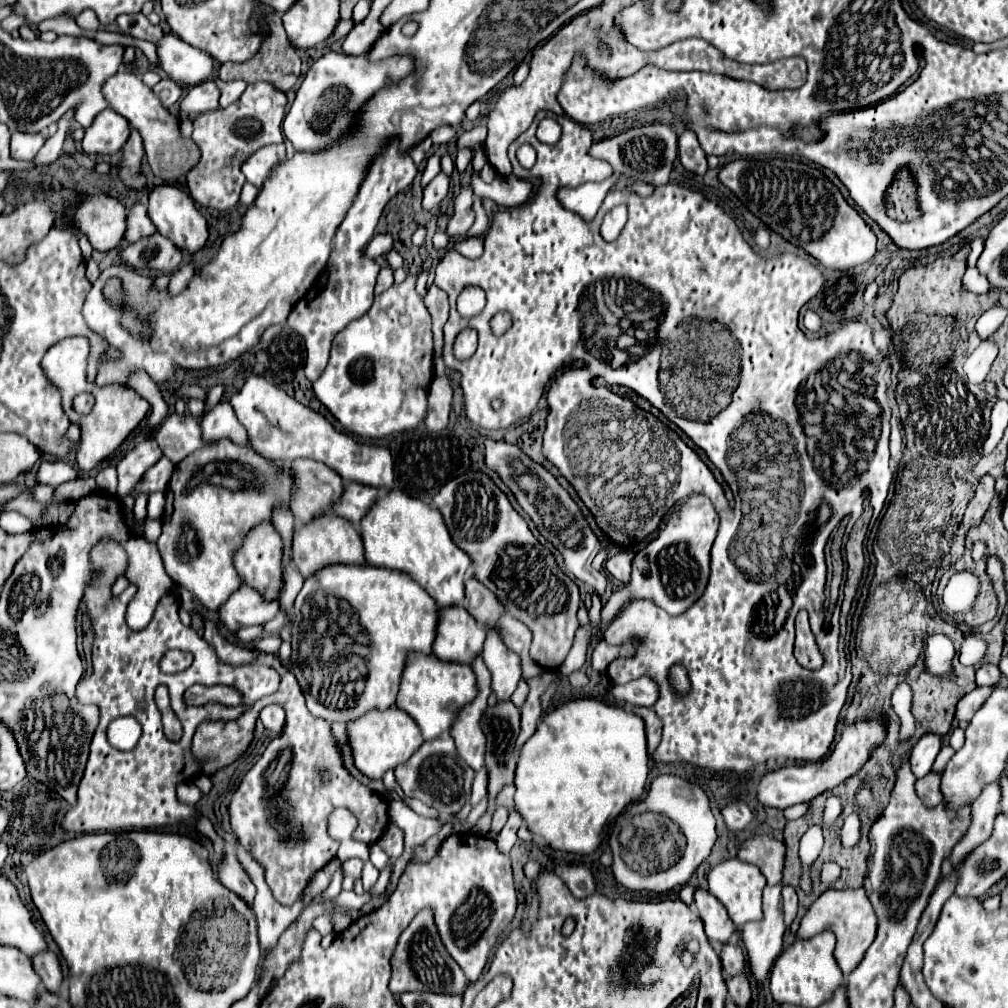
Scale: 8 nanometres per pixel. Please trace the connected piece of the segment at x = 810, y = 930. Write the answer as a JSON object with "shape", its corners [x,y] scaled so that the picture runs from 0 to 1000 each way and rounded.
{"shape":[[[821,882],[821,884],[817,884],[804,898],[802,906],[798,908],[791,930],[802,932],[802,930],[813,926],[815,914],[817,914],[815,922],[827,924],[827,928],[829,928],[829,953],[831,953],[831,959],[835,961],[837,969],[841,969],[851,959],[851,955],[855,953],[859,941],[865,938],[867,928],[871,924],[871,910],[867,908],[867,900],[865,900],[859,884],[857,882],[835,882],[835,884]]]}

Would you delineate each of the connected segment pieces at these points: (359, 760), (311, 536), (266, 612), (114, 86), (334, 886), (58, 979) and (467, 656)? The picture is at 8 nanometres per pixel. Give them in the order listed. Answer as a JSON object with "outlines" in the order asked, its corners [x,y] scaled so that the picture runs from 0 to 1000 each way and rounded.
{"outlines":[[[[387,701],[383,705],[365,705],[361,713],[351,713],[351,717],[343,717],[343,723],[351,761],[367,773],[379,773],[381,765],[391,763],[395,757],[407,753],[407,749],[421,737],[411,713],[407,713],[407,709],[403,709],[395,701]]],[[[327,509],[327,511],[315,511],[315,515],[308,515],[308,519],[302,519],[292,525],[290,533],[290,555],[296,566],[306,572],[312,566],[329,561],[329,559],[361,559],[361,543],[359,543],[359,533],[353,527],[353,523]]],[[[240,580],[228,594],[216,604],[216,616],[222,620],[226,626],[236,626],[240,622],[248,620],[258,620],[262,616],[268,616],[276,610],[276,596],[264,598],[252,586],[250,582]]],[[[127,70],[115,72],[113,76],[109,76],[103,82],[101,92],[103,92],[109,108],[113,108],[123,118],[127,118],[129,126],[139,132],[147,164],[155,176],[159,176],[163,180],[175,180],[181,174],[185,174],[185,170],[188,170],[196,164],[196,158],[198,158],[196,144],[192,142],[190,136],[183,136],[179,132],[177,114],[173,114],[165,106],[161,106],[161,100],[151,92],[149,86],[145,86],[141,82],[141,76],[137,72],[127,72]]],[[[335,860],[335,864],[329,868],[329,874],[327,874],[327,880],[317,888],[317,890],[325,890],[325,892],[331,892],[337,882],[339,882],[339,872],[341,872],[341,862]]],[[[44,943],[42,947],[32,947],[30,951],[32,951],[34,961],[38,963],[38,967],[42,971],[42,977],[50,985],[56,985],[60,975],[62,975],[62,963],[60,963],[58,949],[54,945],[50,945],[50,943]]],[[[458,600],[435,604],[435,622],[429,640],[435,654],[466,658],[478,646],[480,634],[480,624],[472,620],[472,614]]]]}

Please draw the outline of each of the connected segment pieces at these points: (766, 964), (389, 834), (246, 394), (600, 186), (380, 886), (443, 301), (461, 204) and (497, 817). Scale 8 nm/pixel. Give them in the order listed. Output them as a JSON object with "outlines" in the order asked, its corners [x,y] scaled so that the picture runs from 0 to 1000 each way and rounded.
{"outlines":[[[[774,878],[758,882],[758,910],[754,914],[744,914],[736,920],[736,934],[742,945],[742,955],[750,977],[754,979],[776,943],[778,936],[778,908],[776,908],[776,888]]],[[[385,818],[385,822],[381,824],[381,828],[375,832],[375,838],[389,850],[393,852],[399,842],[401,842],[401,830],[397,826],[397,822],[393,818]]],[[[246,374],[242,384],[230,394],[230,404],[234,408],[236,418],[244,424],[248,432],[250,445],[260,449],[262,453],[282,457],[290,457],[296,453],[312,455],[323,459],[329,467],[339,471],[341,477],[353,477],[359,481],[373,483],[377,487],[389,485],[389,451],[383,443],[353,439],[343,430],[333,428],[321,412],[310,408],[308,404],[302,404],[292,394],[266,380],[262,374]]],[[[607,174],[595,182],[579,182],[577,186],[569,186],[569,188],[556,188],[554,195],[560,201],[562,207],[569,209],[571,213],[575,213],[577,217],[585,219],[589,217],[589,213],[593,211],[593,207],[597,205],[603,189],[615,180],[615,174]]],[[[387,852],[387,856],[385,856],[385,860],[377,864],[377,872],[375,872],[373,877],[366,883],[370,889],[376,888],[377,886],[381,885],[381,882],[383,882],[385,868],[387,868],[387,860],[389,860],[389,852]]],[[[427,283],[427,285],[425,285],[425,293],[421,295],[421,301],[423,301],[423,307],[425,307],[427,313],[429,313],[431,352],[437,354],[437,350],[438,350],[438,324],[440,324],[440,320],[444,318],[444,309],[446,309],[444,293],[442,293],[442,289],[438,289],[437,285]]],[[[466,182],[458,184],[454,195],[450,197],[450,213],[448,213],[448,217],[444,221],[444,227],[442,227],[444,235],[448,235],[448,237],[460,235],[464,231],[464,227],[468,225],[468,221],[470,221],[468,195],[470,195],[468,184]]],[[[494,801],[492,807],[490,807],[490,811],[488,811],[488,822],[486,824],[492,824],[494,826],[500,820],[502,813],[504,813],[504,803],[502,801]]]]}

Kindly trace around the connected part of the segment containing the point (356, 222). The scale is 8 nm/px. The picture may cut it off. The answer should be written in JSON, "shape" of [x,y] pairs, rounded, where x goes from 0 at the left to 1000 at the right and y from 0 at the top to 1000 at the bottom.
{"shape":[[[393,140],[387,142],[387,146],[383,150],[379,150],[379,154],[375,154],[375,158],[367,164],[363,178],[361,178],[349,205],[345,207],[339,223],[335,225],[325,265],[315,275],[312,285],[290,307],[284,322],[288,326],[292,326],[294,330],[298,330],[304,338],[304,346],[306,346],[304,374],[306,374],[306,378],[313,378],[319,372],[319,368],[323,366],[325,356],[327,356],[327,344],[329,344],[333,330],[337,330],[347,318],[359,314],[369,305],[371,283],[373,283],[377,263],[373,259],[365,257],[361,253],[361,249],[375,225],[375,217],[377,217],[383,201],[391,193],[401,189],[409,182],[411,176],[413,176],[413,164],[409,162],[407,154],[403,154],[403,152],[397,154],[395,142]]]}

